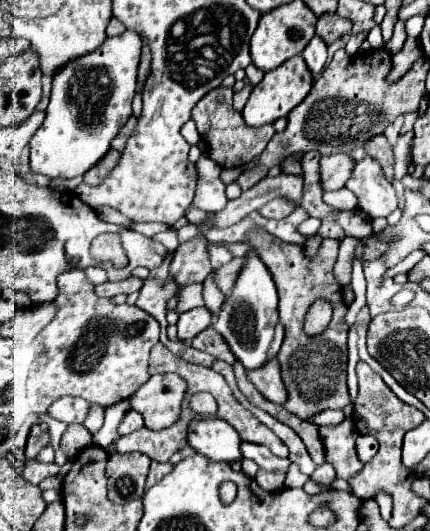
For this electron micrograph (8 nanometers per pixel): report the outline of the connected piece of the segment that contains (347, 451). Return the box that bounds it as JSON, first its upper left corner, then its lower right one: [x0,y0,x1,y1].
[318,418,362,480]

